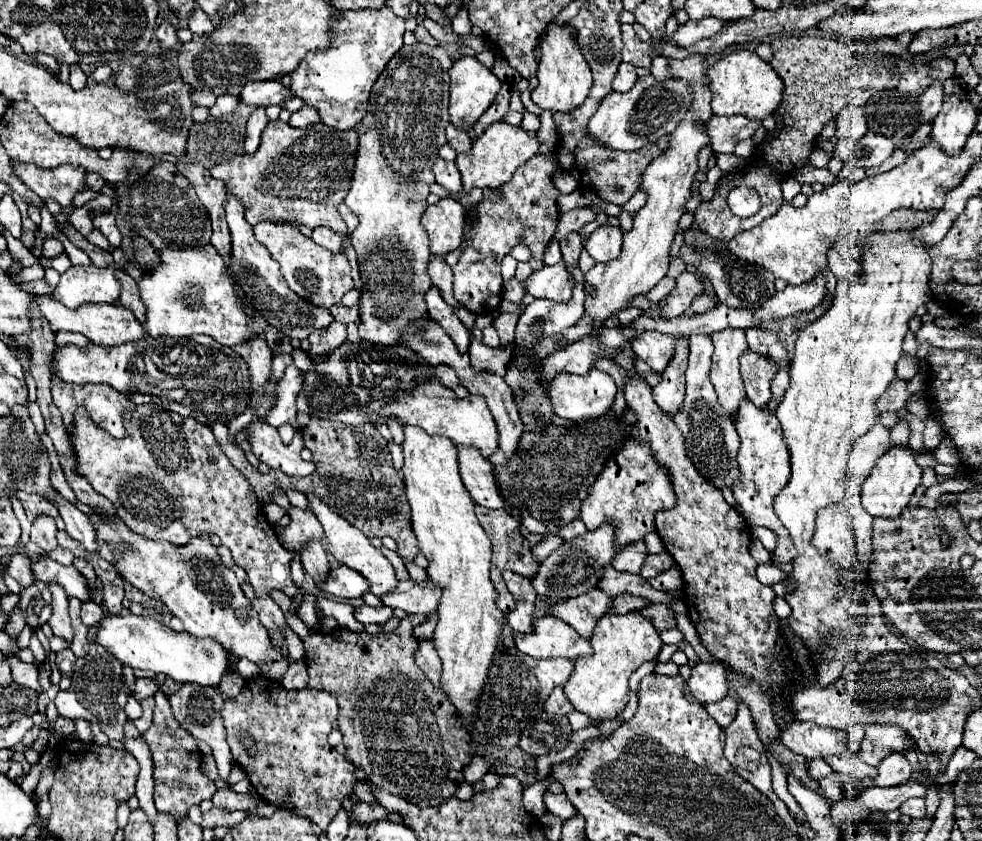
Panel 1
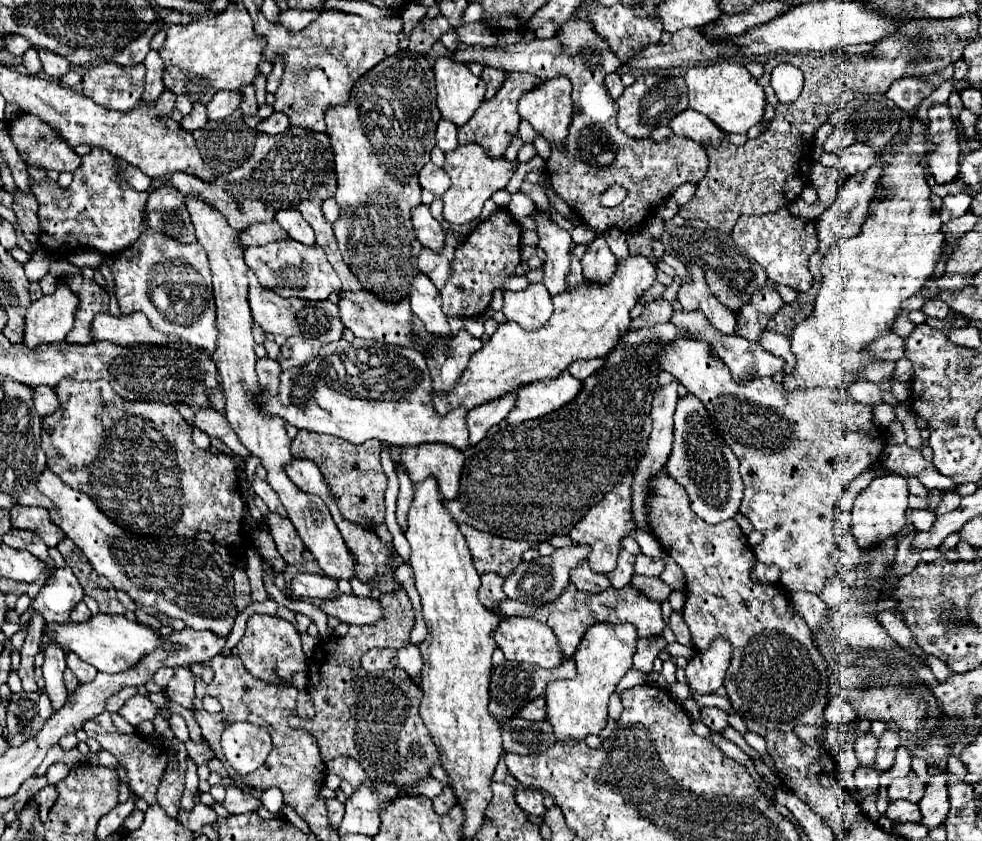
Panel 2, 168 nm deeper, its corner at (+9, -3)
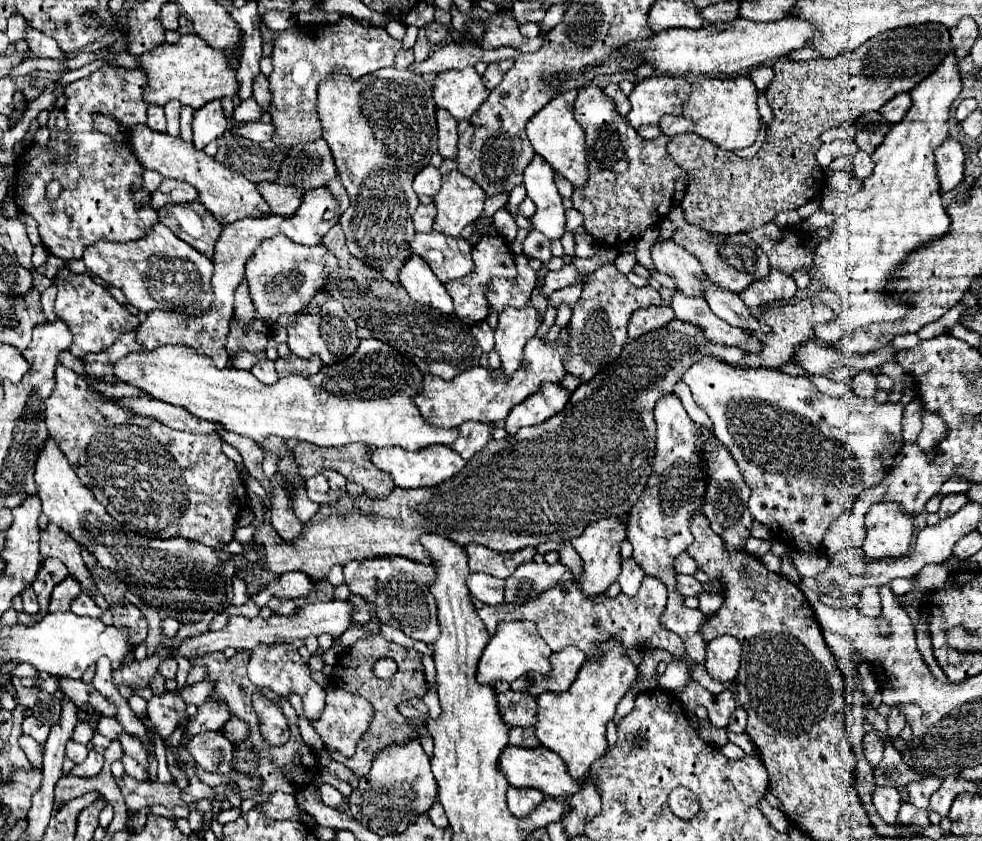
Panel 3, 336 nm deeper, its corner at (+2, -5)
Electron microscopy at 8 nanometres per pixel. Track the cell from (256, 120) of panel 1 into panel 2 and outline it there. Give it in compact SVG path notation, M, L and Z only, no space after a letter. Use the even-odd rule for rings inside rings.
M244 85L244 89L240 89L240 93L242 93L242 103L240 103L242 113L244 115L256 115L258 103L254 97L254 85Z

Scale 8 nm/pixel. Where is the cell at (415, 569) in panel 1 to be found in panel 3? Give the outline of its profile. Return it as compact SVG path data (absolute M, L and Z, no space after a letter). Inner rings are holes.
M379 659L373 665L373 673L379 679L391 679L397 673L397 665L395 665L393 659Z

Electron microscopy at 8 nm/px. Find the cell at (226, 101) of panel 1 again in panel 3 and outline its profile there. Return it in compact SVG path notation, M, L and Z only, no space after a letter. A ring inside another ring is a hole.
M183 107L181 109L181 137L183 141L191 141L193 139L193 117L195 117L193 107Z

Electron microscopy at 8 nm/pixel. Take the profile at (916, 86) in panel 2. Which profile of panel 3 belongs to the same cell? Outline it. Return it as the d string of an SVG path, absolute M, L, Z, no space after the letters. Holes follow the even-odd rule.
M905 91L895 95L885 107L881 107L881 111L889 123L899 123L903 115L909 111L909 107L911 107L911 95Z

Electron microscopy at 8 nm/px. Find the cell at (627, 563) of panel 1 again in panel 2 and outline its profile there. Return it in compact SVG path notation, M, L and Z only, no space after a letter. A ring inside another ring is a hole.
M622 549L620 555L618 555L618 567L612 573L608 573L606 577L610 579L612 587L622 589L622 587L626 587L630 583L632 575L634 575L634 555L630 555L628 551Z

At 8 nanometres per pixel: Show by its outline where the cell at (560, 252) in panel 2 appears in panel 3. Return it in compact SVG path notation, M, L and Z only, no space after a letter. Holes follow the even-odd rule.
M535 155L535 159L527 165L523 183L527 187L527 195L537 207L535 215L529 217L531 225L549 241L561 239L565 233L565 209L561 203L563 199L553 183L553 169L543 161L543 157Z

